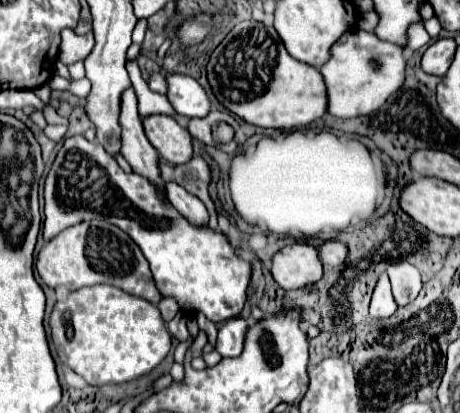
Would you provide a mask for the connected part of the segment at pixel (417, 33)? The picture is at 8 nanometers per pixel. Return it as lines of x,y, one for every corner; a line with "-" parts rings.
420,23
420,25
412,25
412,29
408,31
408,53
412,53
414,49
420,49
422,45
426,45
426,43
430,43
430,35
426,33
426,29
424,29
424,25

